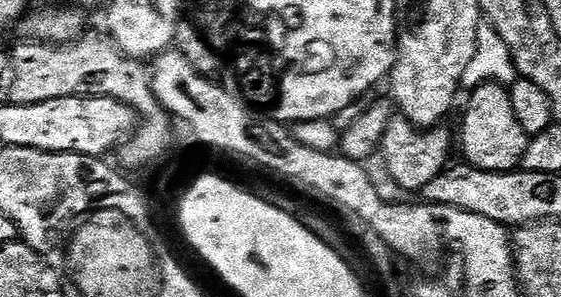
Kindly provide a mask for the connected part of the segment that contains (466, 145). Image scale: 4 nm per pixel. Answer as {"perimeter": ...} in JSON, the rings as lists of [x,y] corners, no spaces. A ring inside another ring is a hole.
{"perimeter":[[[484,82],[477,90],[467,95],[468,107],[458,130],[458,150],[464,153],[467,165],[486,172],[506,172],[515,170],[526,156],[530,136],[522,132],[522,124],[514,117],[514,107],[510,104],[508,87],[497,82]]]}

